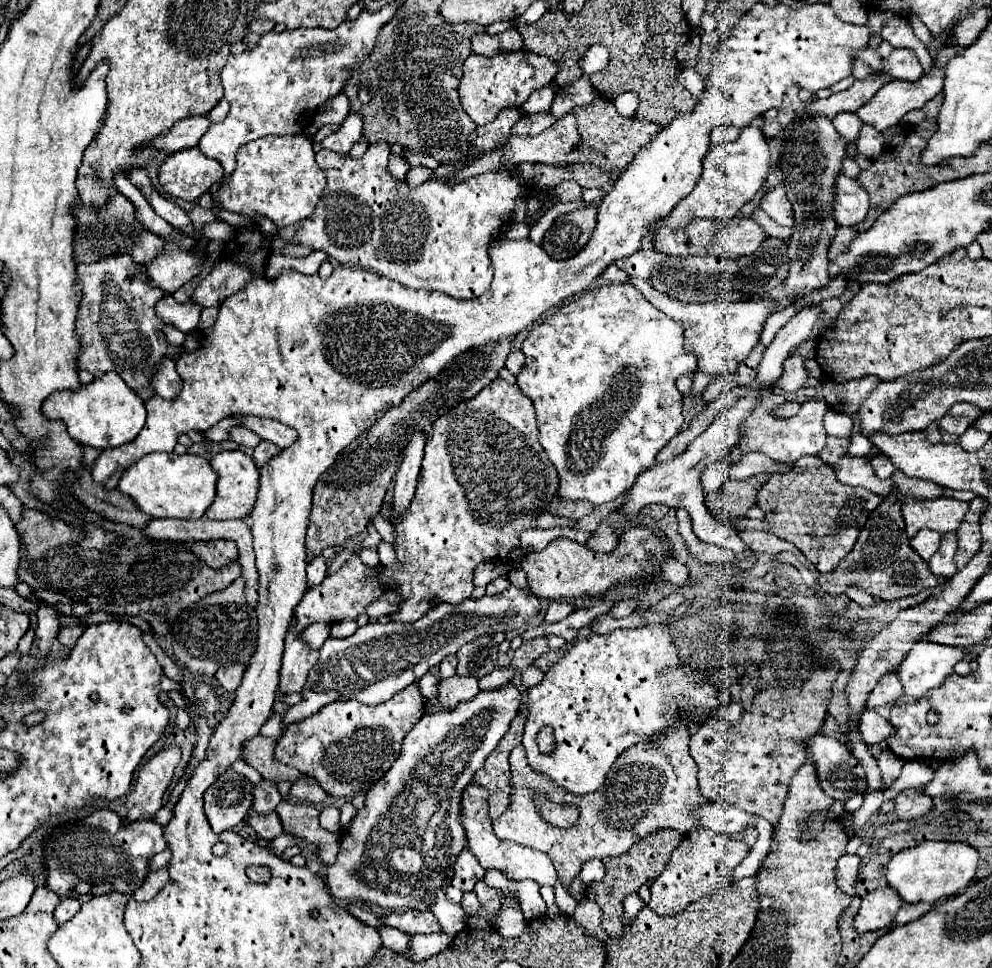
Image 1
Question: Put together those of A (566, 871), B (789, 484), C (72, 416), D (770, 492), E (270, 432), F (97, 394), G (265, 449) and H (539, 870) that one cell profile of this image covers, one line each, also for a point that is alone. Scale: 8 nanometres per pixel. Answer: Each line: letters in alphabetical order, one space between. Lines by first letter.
A
B D
C F
E
G
H

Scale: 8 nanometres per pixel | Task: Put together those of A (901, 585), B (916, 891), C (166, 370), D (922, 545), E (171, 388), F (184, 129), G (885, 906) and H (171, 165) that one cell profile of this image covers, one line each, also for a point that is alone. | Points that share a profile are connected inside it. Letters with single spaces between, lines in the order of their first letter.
A
B
C E
D
F
G
H

